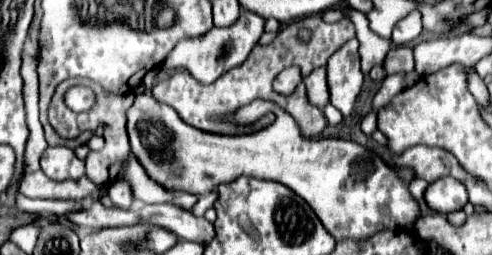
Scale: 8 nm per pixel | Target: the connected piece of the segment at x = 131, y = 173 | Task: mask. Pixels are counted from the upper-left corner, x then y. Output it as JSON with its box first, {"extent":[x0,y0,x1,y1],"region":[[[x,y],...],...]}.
{"extent":[124,155,174,203],"region":[[[130,155],[128,167],[124,173],[124,179],[130,181],[134,199],[140,199],[144,203],[162,203],[162,201],[174,201],[174,193],[158,185],[154,179],[150,179],[144,171],[144,167]]]}

